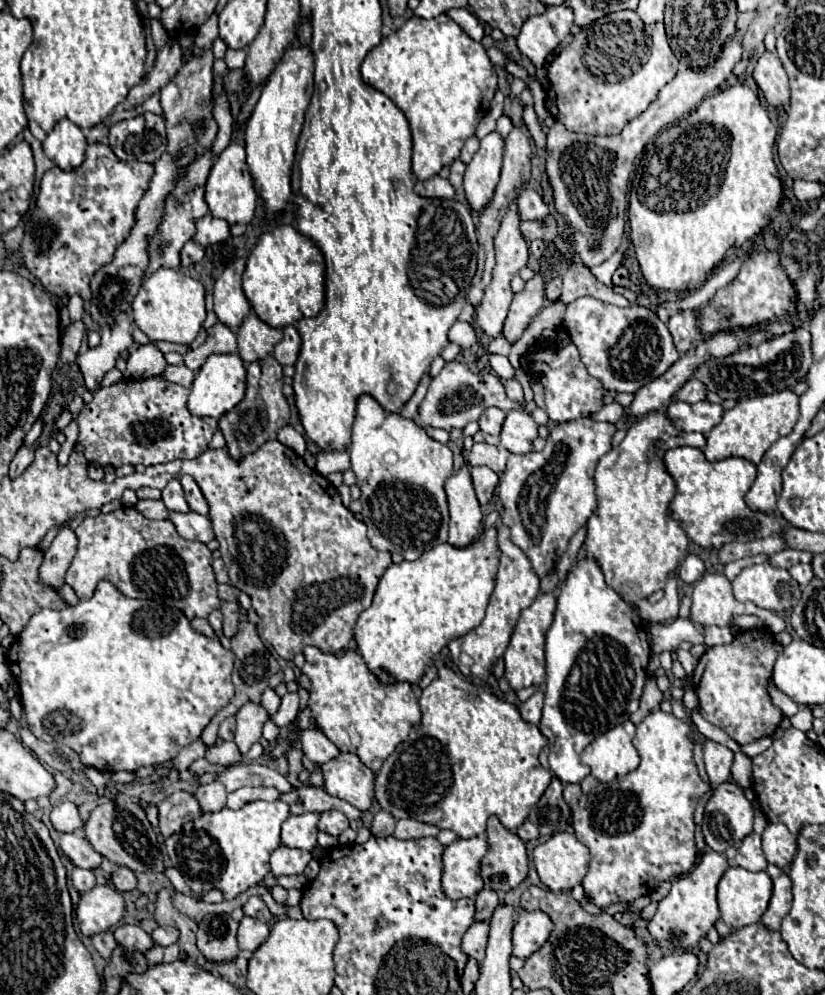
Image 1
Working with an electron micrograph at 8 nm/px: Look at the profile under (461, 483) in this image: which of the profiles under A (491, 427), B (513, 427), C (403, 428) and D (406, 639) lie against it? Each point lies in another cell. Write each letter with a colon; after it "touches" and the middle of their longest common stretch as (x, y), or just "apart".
A: apart
B: apart
C: touches (447, 503)
D: touches (467, 544)

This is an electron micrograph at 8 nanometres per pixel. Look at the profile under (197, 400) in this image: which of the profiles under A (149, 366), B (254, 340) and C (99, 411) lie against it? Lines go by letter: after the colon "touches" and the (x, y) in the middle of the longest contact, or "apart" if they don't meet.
A: apart
B: touches (241, 358)
C: touches (197, 415)

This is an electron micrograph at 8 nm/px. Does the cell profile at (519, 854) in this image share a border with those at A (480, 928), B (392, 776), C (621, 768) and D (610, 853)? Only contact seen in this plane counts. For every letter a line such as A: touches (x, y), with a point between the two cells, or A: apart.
A: apart
B: touches (499, 821)
C: apart
D: apart

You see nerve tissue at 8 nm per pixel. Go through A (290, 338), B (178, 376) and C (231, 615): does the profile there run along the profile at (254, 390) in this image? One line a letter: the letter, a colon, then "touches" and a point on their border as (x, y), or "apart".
A: touches (277, 360)
B: apart
C: apart

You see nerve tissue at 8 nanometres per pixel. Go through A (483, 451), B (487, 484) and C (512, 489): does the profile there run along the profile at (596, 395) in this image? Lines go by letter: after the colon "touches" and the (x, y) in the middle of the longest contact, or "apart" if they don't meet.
A: apart
B: apart
C: touches (570, 419)

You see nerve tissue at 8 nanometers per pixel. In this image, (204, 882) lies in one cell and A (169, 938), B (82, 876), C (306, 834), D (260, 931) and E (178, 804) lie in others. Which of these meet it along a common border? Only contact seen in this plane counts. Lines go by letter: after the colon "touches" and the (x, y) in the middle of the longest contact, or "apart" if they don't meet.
A: apart
B: apart
C: touches (280, 829)
D: apart
E: touches (183, 824)

